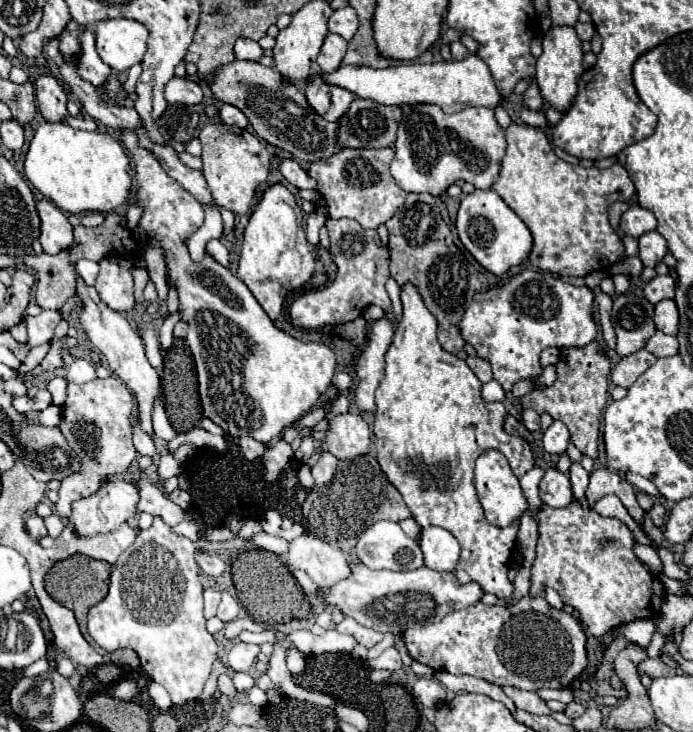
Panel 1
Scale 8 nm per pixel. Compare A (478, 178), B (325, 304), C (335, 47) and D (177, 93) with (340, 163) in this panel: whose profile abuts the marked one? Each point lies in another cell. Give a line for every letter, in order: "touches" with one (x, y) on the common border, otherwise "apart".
A: touches (392, 175)
B: touches (354, 219)
C: apart
D: apart

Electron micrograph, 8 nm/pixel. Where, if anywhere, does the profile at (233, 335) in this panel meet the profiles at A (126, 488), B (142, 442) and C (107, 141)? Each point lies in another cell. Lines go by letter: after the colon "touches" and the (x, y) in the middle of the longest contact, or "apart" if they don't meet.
A: apart
B: apart
C: touches (122, 144)

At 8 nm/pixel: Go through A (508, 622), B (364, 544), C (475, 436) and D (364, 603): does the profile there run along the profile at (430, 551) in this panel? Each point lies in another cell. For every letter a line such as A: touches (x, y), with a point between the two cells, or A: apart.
A: apart
B: touches (421, 552)
C: touches (452, 535)
D: touches (436, 570)

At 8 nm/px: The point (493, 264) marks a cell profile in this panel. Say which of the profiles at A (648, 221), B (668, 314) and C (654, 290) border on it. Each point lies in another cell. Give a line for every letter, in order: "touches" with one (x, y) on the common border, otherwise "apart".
A: apart
B: apart
C: apart

